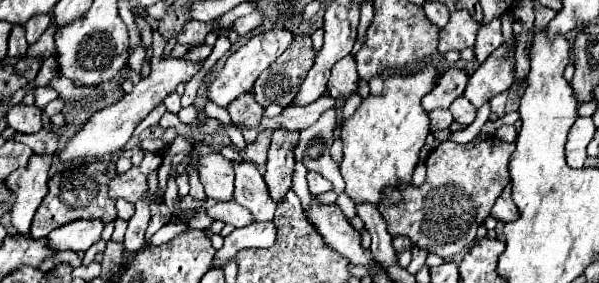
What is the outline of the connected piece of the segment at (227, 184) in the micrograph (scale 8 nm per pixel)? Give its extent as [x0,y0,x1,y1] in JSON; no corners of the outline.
[195,153,235,201]

